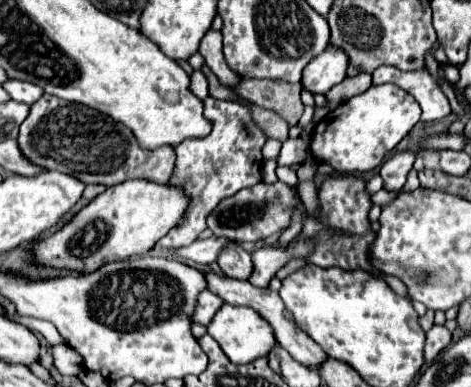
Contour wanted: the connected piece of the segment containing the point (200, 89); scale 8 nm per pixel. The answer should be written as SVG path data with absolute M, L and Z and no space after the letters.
M193 71L193 75L191 75L191 91L199 99L205 99L209 95L209 85L207 85L207 79L205 79L203 71Z

